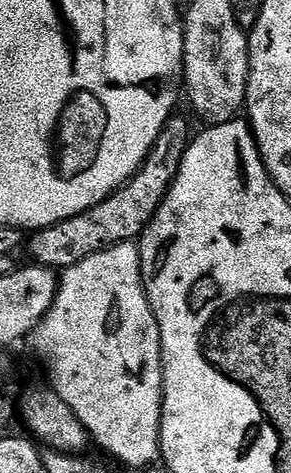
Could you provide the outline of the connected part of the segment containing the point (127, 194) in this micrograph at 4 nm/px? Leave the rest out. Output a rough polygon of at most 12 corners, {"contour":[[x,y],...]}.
{"contour":[[171,116],[127,184],[30,234],[34,264],[62,271],[135,241],[193,136]]}

